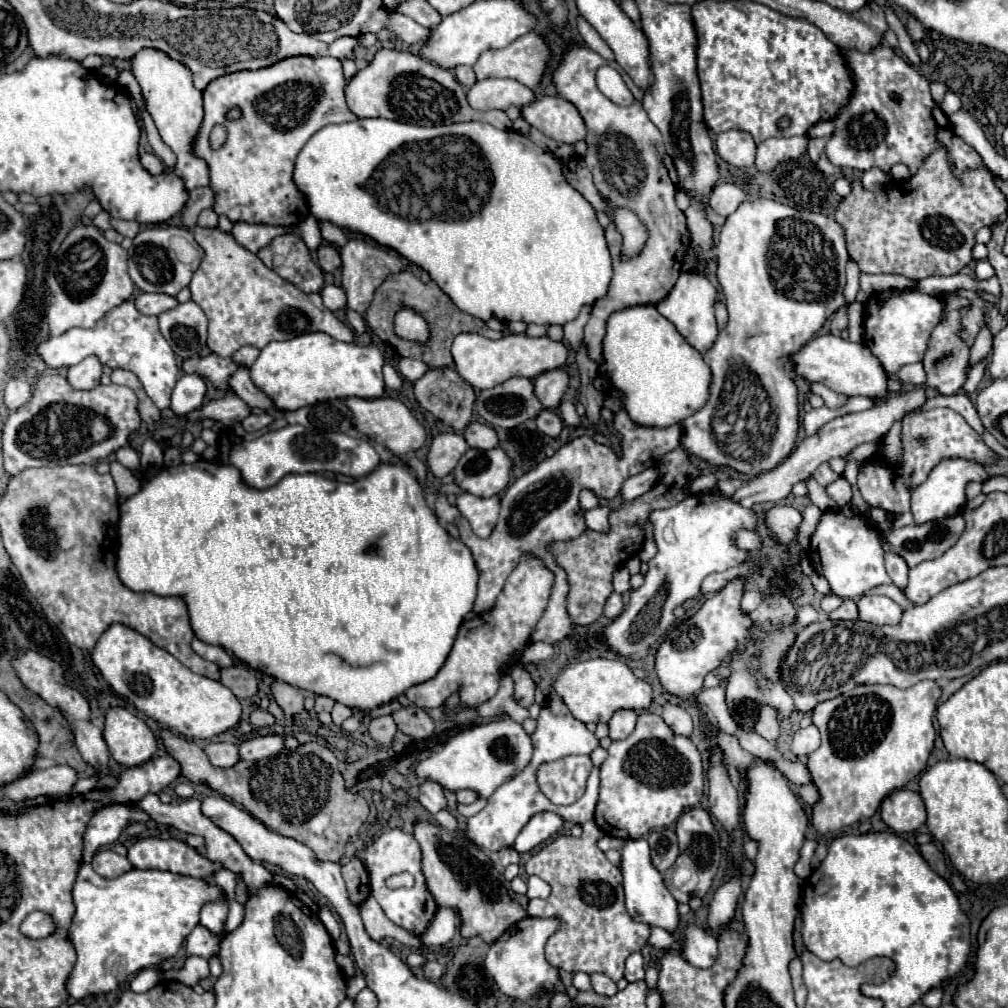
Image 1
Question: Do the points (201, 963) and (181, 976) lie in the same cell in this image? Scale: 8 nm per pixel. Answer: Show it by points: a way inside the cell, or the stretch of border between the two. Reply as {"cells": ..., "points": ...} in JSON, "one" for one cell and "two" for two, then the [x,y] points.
{"cells":"one","points":[[191,967],[186,976]]}

